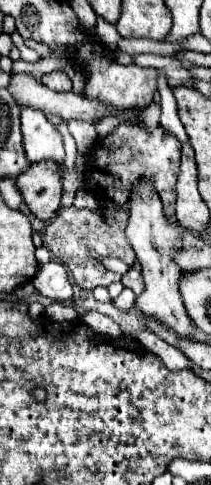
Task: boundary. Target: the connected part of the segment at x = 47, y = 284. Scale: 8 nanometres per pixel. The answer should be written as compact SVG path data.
M51 262L47 266L41 266L31 282L35 290L47 298L53 298L59 302L73 300L73 286L67 278L67 268L61 262Z

